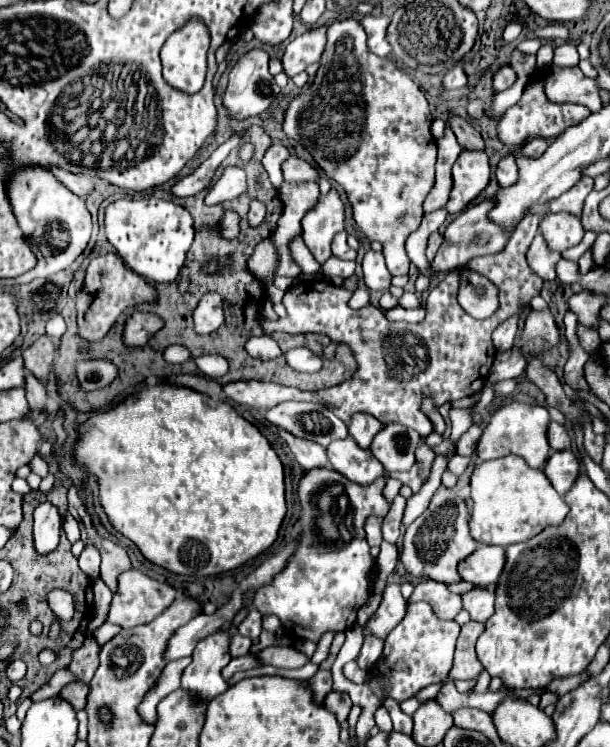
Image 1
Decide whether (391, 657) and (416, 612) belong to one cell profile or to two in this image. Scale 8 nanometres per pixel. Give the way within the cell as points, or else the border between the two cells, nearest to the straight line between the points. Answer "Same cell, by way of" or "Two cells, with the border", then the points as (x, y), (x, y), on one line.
Same cell, by way of (406, 645)

